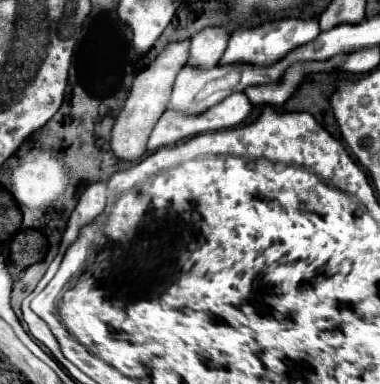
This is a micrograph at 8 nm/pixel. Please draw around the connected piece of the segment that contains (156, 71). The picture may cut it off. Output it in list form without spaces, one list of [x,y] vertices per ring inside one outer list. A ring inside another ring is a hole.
[[[180,41],[180,43],[170,43],[144,71],[140,71],[134,79],[134,85],[130,89],[130,95],[126,99],[124,109],[120,111],[114,127],[112,127],[112,151],[118,159],[122,161],[138,161],[146,153],[146,141],[156,125],[156,121],[162,115],[162,109],[166,107],[166,101],[170,99],[170,89],[174,85],[174,79],[178,71],[182,69],[186,61],[186,49],[190,41]]]

